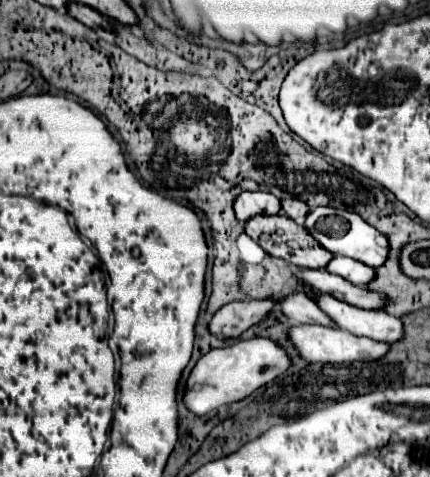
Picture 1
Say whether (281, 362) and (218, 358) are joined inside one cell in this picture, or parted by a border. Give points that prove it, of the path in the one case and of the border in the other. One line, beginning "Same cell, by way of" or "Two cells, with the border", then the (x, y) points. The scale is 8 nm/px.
Same cell, by way of (249, 348)

